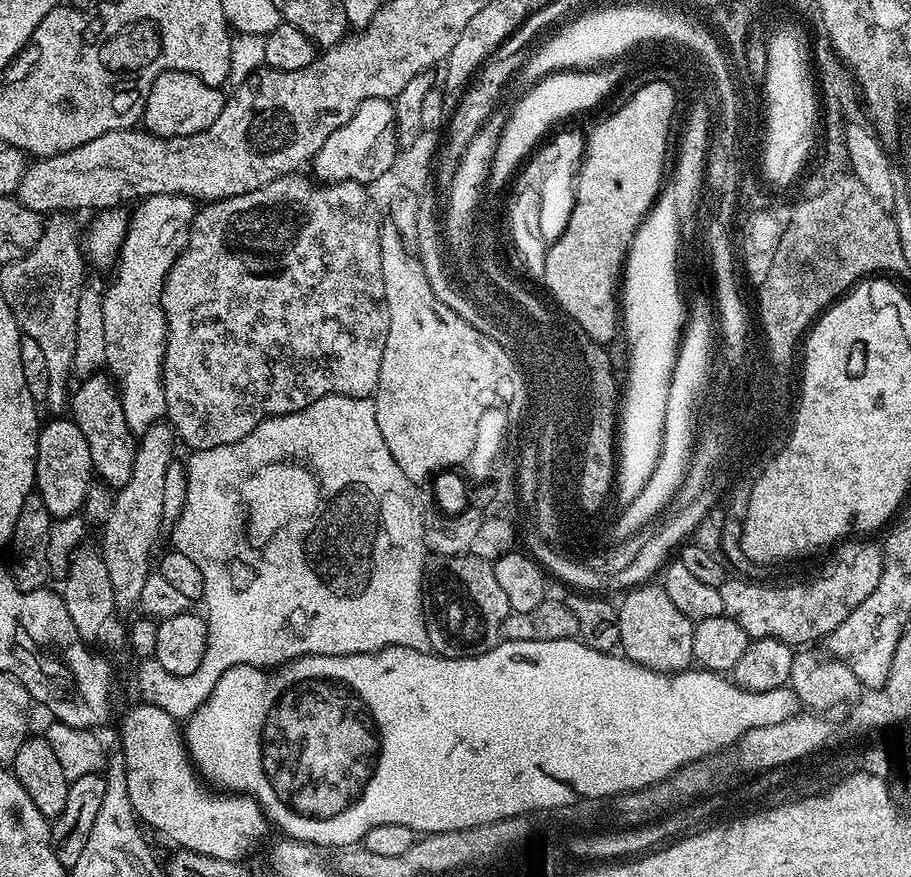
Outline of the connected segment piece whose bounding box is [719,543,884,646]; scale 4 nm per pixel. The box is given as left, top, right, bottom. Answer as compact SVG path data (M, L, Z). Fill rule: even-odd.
M879 543L856 544L845 554L841 564L836 564L829 572L822 573L813 584L788 584L785 588L775 588L772 584L755 584L752 580L725 579L724 585L719 588L724 615L734 618L734 622L738 622L738 626L742 626L742 630L746 630L752 640L769 636L793 646L811 645L808 644L811 640L816 640L819 636L820 639L826 638L842 622L846 622L846 618L850 618L850 614L858 606L862 606L862 602L866 602L874 586L878 586L883 561L884 553Z

